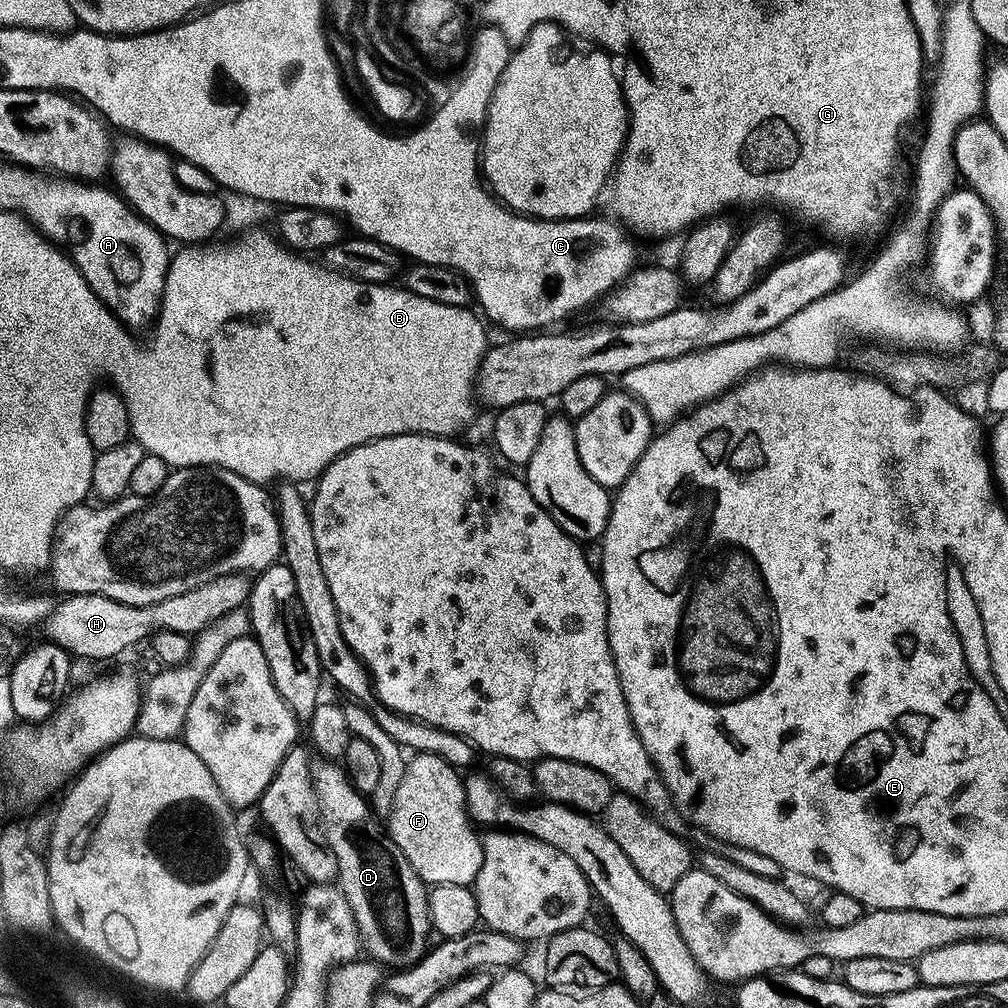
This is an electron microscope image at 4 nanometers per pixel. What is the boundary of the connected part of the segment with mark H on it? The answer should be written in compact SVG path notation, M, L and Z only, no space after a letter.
M249 571L228 572L198 587L172 595L160 603L146 607L130 607L129 604L114 602L98 594L68 594L60 605L53 607L42 621L48 631L47 639L57 644L73 657L89 662L103 656L116 656L127 644L135 640L147 641L160 630L176 631L189 636L205 631L216 619L243 607L252 593L252 576Z

